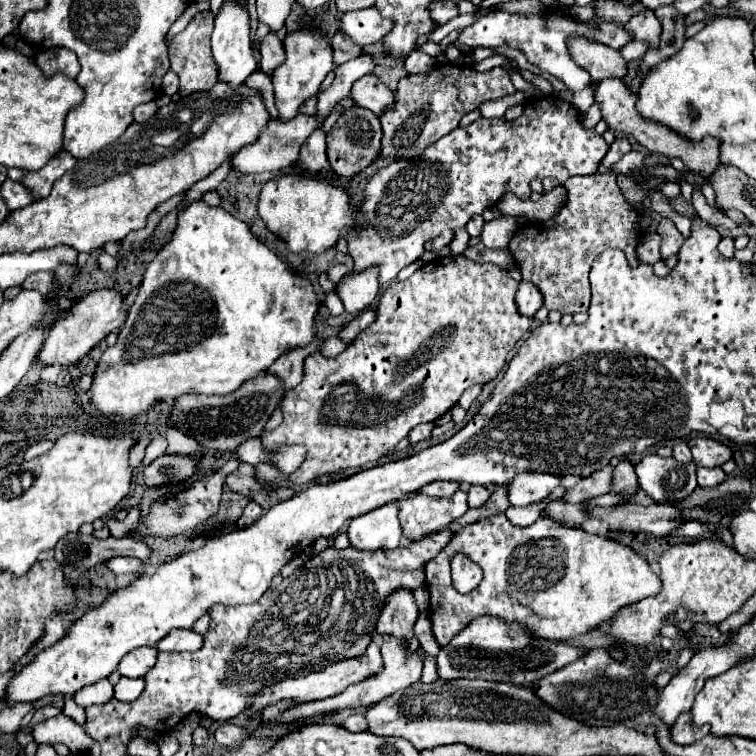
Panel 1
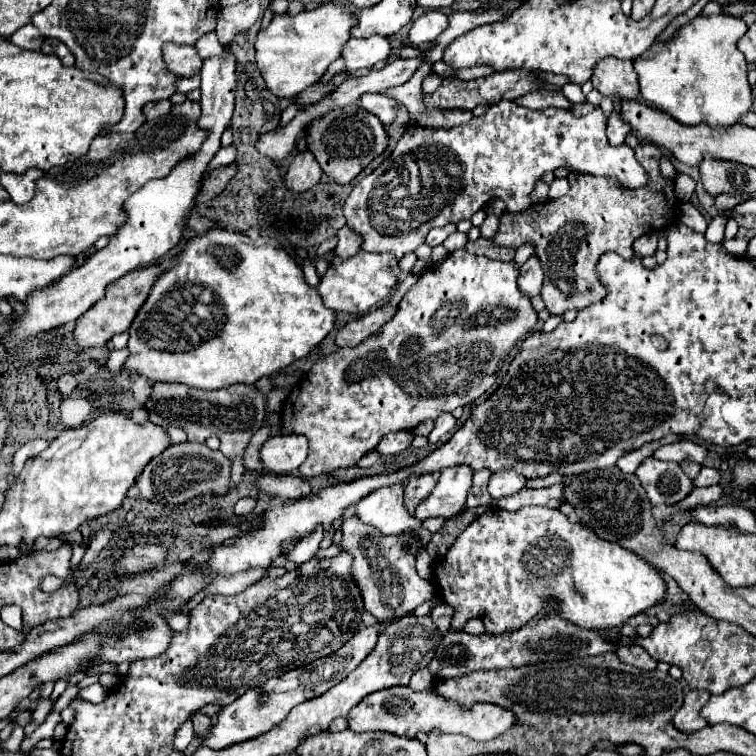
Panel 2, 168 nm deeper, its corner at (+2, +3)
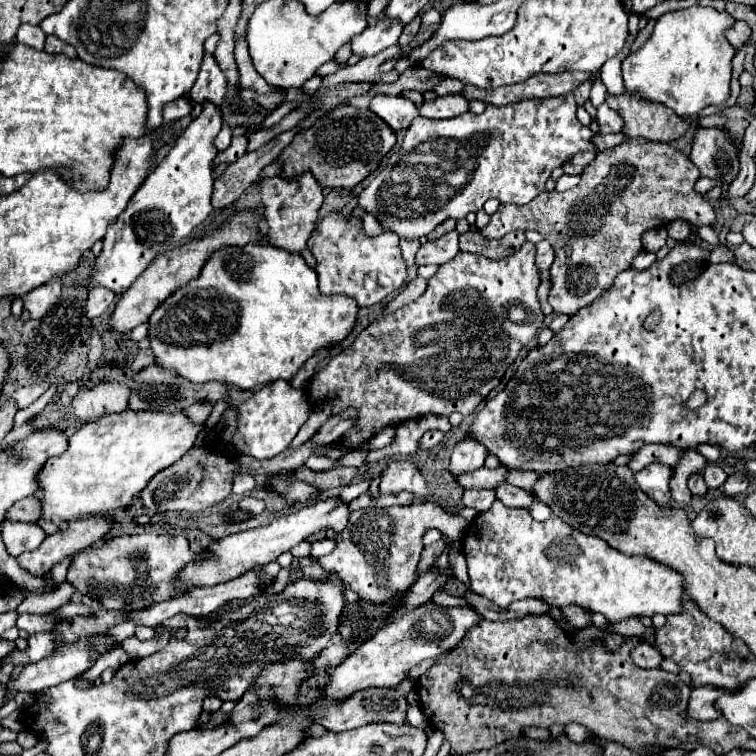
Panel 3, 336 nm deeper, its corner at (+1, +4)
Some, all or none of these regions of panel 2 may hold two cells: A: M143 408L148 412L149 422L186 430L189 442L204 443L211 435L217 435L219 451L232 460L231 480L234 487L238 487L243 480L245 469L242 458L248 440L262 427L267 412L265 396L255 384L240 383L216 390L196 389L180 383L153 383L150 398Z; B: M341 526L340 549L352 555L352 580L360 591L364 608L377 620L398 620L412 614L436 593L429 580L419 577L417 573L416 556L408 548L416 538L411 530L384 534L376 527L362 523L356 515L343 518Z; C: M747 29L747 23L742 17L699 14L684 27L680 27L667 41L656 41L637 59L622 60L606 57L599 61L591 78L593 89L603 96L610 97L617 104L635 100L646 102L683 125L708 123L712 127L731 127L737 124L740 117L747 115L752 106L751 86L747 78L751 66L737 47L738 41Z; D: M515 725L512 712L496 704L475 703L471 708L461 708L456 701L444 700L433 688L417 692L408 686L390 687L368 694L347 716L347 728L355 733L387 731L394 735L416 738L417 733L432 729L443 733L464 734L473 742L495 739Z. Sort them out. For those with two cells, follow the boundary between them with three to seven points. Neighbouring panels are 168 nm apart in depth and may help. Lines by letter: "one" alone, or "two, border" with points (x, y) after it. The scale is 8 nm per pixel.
A: one
B: one
C: two, border (633, 60), (632, 68), (637, 76), (640, 99)
D: one

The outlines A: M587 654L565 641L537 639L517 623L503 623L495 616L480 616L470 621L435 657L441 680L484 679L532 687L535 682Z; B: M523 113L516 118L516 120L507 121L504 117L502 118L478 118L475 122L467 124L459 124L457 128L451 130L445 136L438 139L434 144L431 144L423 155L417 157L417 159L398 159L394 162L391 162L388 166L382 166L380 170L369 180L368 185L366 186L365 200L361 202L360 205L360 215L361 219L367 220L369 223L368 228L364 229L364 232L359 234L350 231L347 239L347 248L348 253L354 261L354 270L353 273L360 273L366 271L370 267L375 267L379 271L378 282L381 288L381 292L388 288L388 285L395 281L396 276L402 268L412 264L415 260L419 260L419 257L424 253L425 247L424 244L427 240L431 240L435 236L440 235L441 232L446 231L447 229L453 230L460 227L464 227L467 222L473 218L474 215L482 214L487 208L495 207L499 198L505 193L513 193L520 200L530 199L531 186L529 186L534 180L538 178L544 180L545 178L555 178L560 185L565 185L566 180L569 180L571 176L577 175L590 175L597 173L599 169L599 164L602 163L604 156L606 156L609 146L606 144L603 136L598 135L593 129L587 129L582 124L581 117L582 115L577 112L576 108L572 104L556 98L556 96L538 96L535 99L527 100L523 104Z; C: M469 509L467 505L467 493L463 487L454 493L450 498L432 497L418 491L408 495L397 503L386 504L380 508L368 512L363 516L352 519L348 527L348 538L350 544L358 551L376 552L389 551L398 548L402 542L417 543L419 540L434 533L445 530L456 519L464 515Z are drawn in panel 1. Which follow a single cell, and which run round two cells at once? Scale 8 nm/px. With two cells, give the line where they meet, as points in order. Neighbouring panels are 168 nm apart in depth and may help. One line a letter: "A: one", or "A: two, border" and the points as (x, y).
A: one
B: one
C: two, border (397, 503), (397, 515), (401, 528), (400, 538), (402, 541)

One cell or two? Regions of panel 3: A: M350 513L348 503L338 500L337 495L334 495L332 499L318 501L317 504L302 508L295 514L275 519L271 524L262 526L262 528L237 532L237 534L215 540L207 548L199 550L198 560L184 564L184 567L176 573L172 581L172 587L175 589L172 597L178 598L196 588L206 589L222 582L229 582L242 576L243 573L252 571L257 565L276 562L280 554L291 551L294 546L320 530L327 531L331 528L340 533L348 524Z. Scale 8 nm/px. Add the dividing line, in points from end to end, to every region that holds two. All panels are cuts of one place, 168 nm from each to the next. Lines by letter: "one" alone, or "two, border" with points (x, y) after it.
A: one

